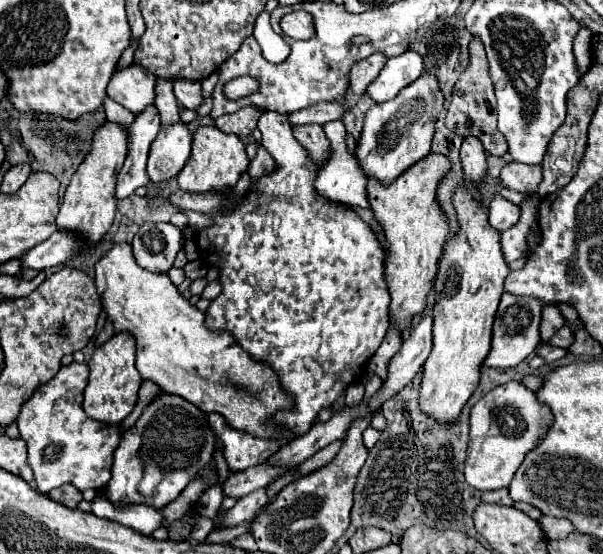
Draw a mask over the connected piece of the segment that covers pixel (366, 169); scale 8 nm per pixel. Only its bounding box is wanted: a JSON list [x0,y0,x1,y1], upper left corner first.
[355,74,445,184]

